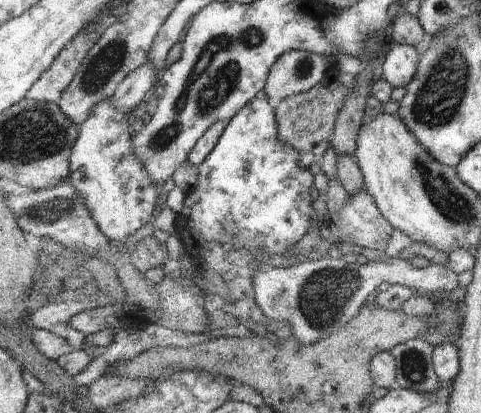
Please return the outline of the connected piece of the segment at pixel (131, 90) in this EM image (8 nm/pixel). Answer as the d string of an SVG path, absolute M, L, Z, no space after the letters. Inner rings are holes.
M143 65L138 71L123 79L116 93L110 98L113 107L129 114L129 111L133 111L141 101L146 101L149 94L156 89L158 84L155 79L153 65Z

